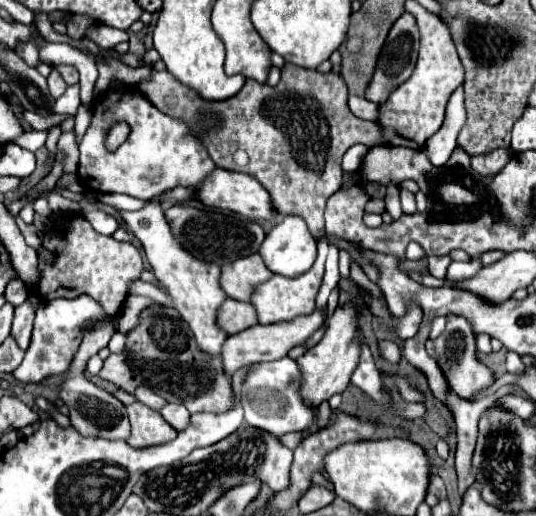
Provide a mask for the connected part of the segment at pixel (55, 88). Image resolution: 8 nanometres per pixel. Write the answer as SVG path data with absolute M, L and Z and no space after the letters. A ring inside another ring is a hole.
M53 68L53 72L49 74L49 78L47 78L47 84L49 84L49 92L51 92L51 96L57 100L63 92L65 92L65 88L67 88L67 84L63 82L63 78L61 78L61 74Z

